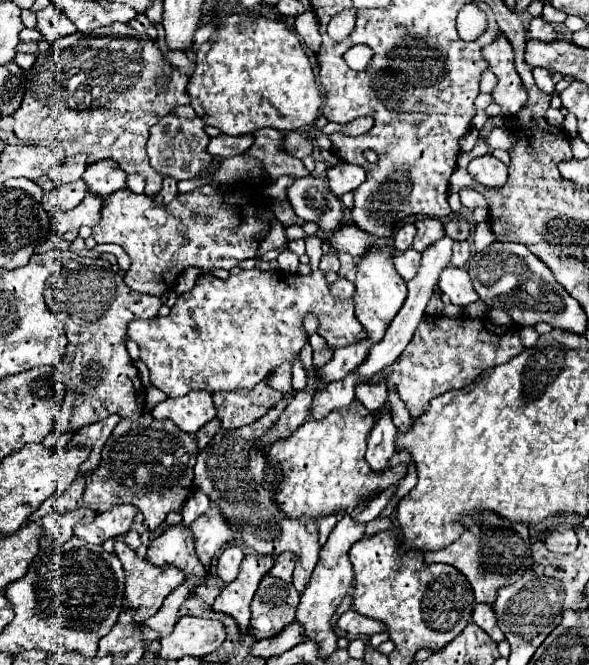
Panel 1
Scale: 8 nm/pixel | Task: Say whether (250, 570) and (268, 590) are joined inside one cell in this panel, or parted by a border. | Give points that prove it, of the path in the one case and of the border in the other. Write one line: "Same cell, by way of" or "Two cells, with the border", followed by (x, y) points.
Two cells, with the border (249, 631), (251, 620), (251, 601), (253, 600), (255, 593), (257, 592), (259, 583), (261, 583), (265, 575), (269, 574)

